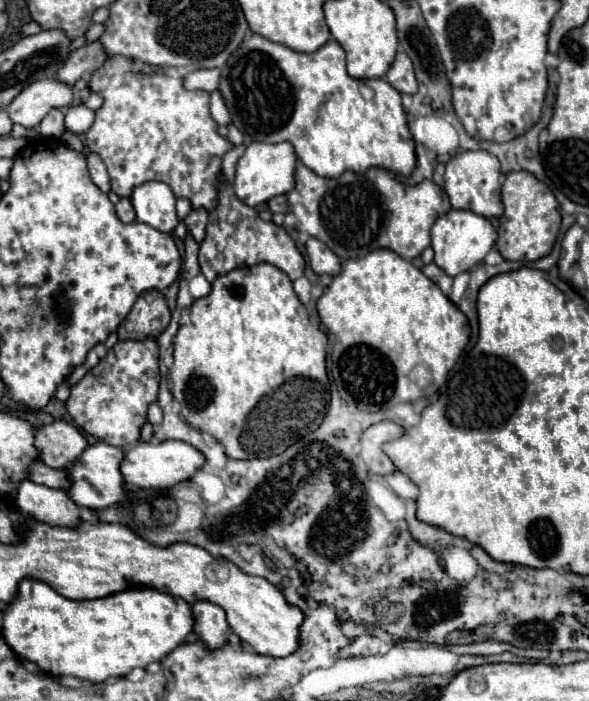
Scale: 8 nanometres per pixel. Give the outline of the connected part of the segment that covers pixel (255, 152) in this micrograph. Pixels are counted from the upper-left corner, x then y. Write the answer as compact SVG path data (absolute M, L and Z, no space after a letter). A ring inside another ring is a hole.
M253 141L243 153L243 157L237 161L235 183L233 183L235 193L249 207L259 207L269 199L285 195L287 191L291 191L291 187L295 187L295 167L297 167L297 155L291 143Z

